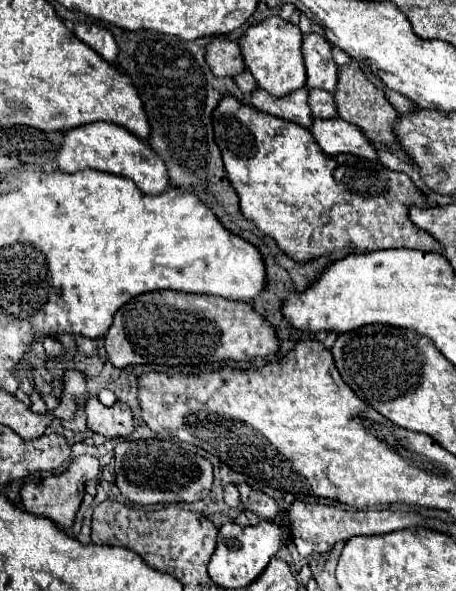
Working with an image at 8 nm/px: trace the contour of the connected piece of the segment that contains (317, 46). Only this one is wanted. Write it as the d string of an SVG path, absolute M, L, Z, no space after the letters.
M319 34L303 36L303 56L307 68L307 86L333 94L337 90L339 68L331 56L329 42Z

